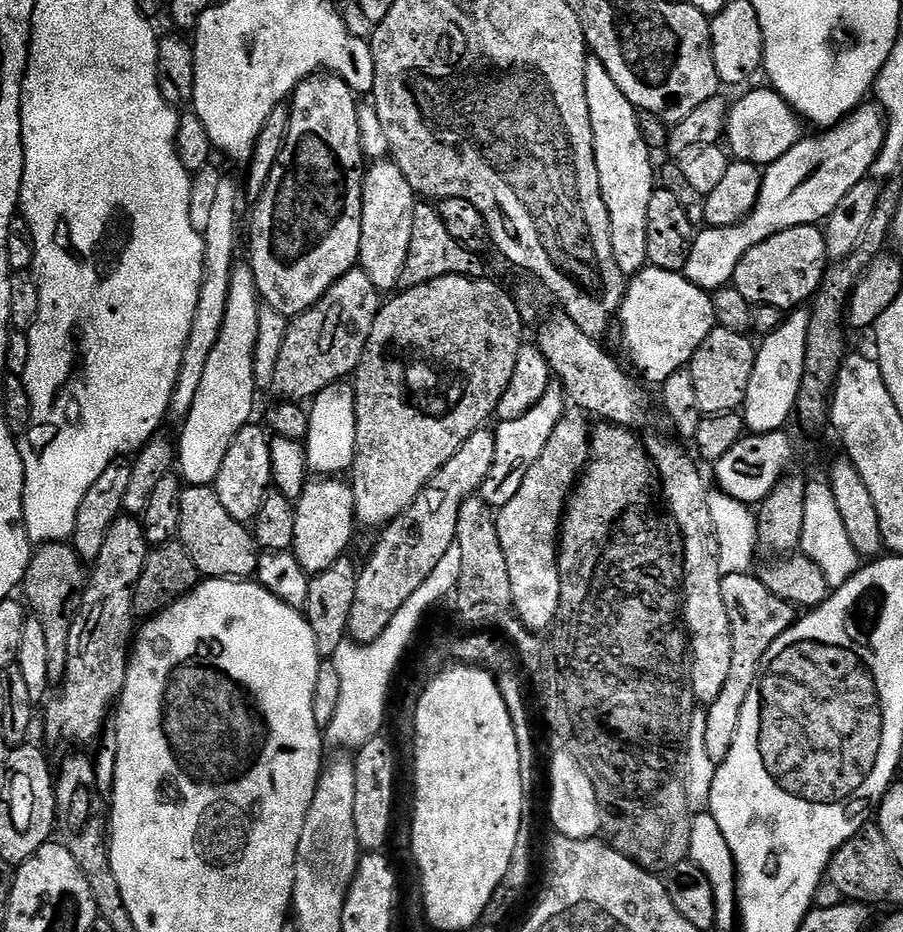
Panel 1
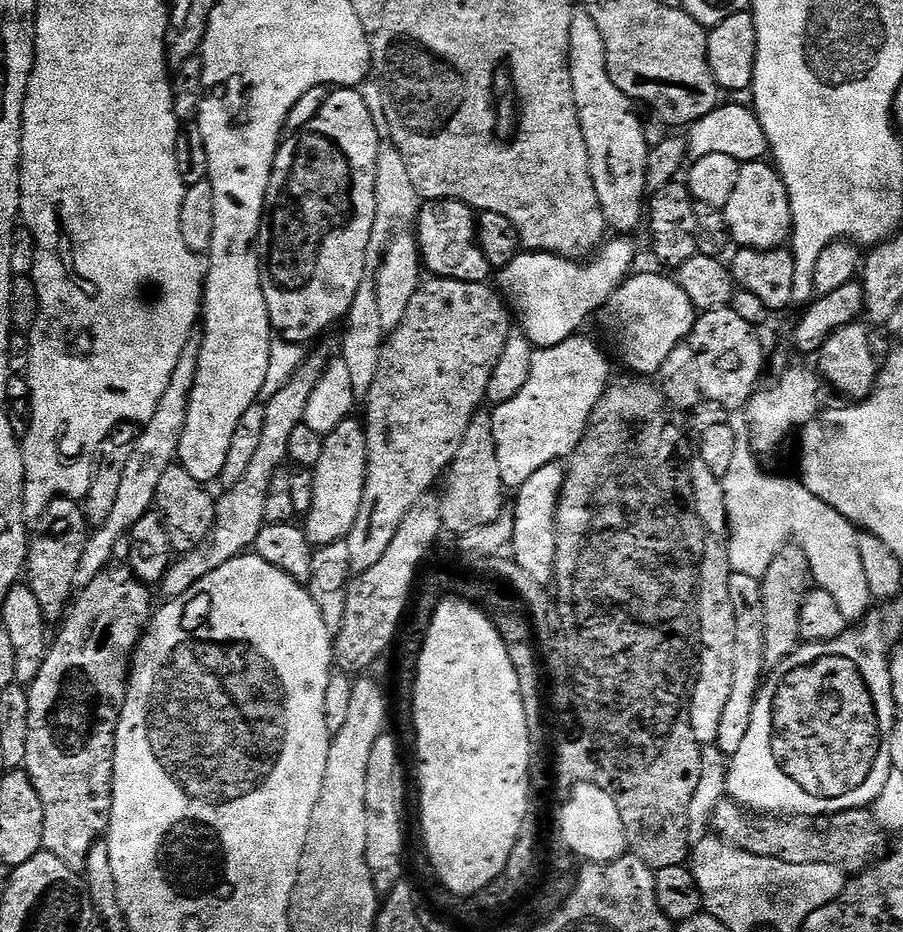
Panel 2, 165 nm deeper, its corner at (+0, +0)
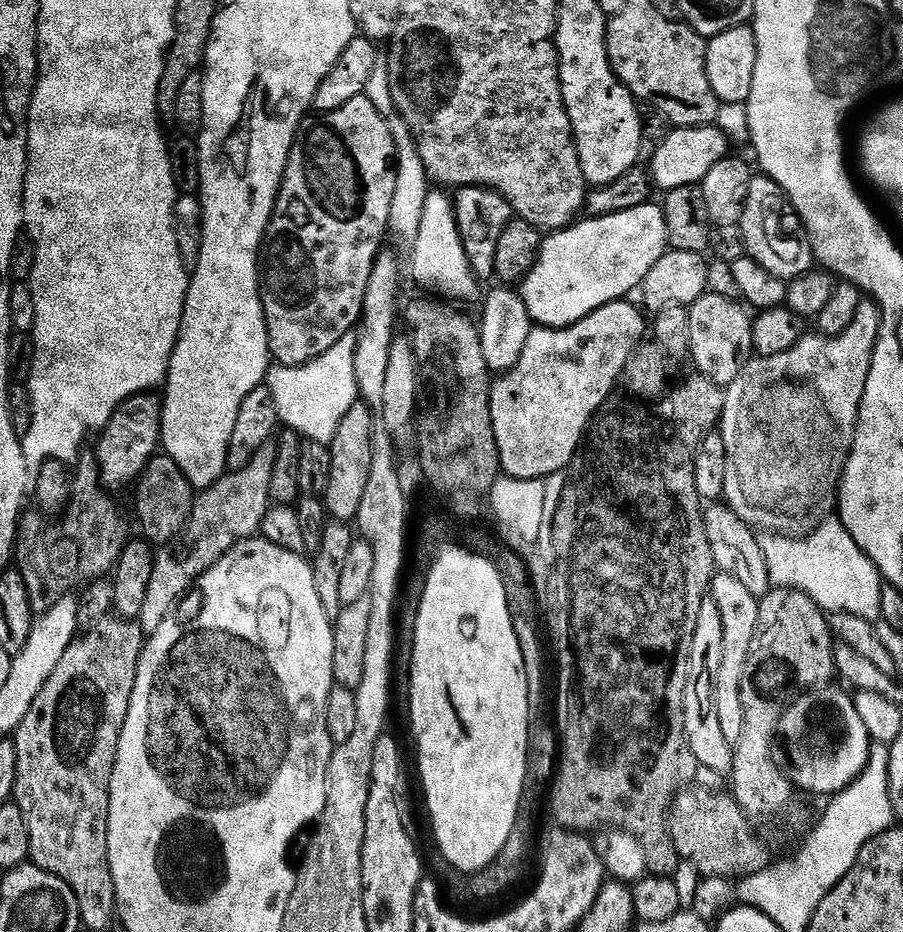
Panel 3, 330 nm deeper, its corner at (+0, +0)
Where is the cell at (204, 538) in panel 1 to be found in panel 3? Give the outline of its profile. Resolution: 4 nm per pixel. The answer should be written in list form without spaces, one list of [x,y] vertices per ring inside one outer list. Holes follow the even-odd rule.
[[[157,454],[146,466],[146,470],[140,473],[135,485],[136,492],[136,520],[140,523],[143,539],[156,546],[163,546],[173,543],[183,533],[188,526],[188,519],[192,513],[192,501],[194,499],[194,489],[190,481],[184,477],[178,462],[166,454]]]

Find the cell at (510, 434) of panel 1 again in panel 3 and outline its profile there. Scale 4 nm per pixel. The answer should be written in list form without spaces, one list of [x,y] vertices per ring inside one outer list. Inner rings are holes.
[[[627,299],[610,302],[568,328],[533,327],[526,350],[522,350],[522,358],[518,358],[518,366],[493,379],[490,410],[500,467],[505,477],[539,480],[555,472],[563,472],[571,465],[592,417],[603,406],[608,395],[616,390],[626,362],[645,339],[645,313],[628,303],[632,302]]]

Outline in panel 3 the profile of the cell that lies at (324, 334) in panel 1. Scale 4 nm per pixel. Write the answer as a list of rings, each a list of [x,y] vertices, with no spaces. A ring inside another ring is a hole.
[[[275,443],[262,446],[258,454],[242,470],[225,471],[218,482],[203,489],[192,501],[188,526],[175,542],[163,545],[155,553],[156,561],[151,574],[146,602],[138,619],[140,629],[151,634],[172,615],[185,594],[191,593],[196,581],[202,578],[229,550],[243,540],[253,539],[259,533],[262,518],[266,518],[272,504],[270,474],[274,474],[274,458],[278,458]]]

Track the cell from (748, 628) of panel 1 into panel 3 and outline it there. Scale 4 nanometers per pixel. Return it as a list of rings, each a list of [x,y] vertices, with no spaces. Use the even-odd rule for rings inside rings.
[[[717,571],[712,578],[710,599],[718,606],[722,617],[722,662],[714,677],[714,706],[718,710],[718,719],[726,742],[736,745],[742,738],[742,729],[746,722],[742,711],[742,670],[746,667],[746,658],[750,658],[750,642],[754,642],[754,630],[758,627],[759,599],[746,590],[743,582],[738,582],[731,574]]]

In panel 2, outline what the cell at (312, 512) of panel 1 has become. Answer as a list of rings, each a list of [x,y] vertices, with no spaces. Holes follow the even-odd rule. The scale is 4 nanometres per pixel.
[[[349,418],[338,422],[334,430],[324,436],[322,458],[318,458],[313,474],[313,505],[303,517],[302,527],[316,548],[333,544],[347,538],[358,518],[358,510],[362,510],[362,494],[366,486],[366,470],[368,469],[368,447],[364,425],[359,419]]]

